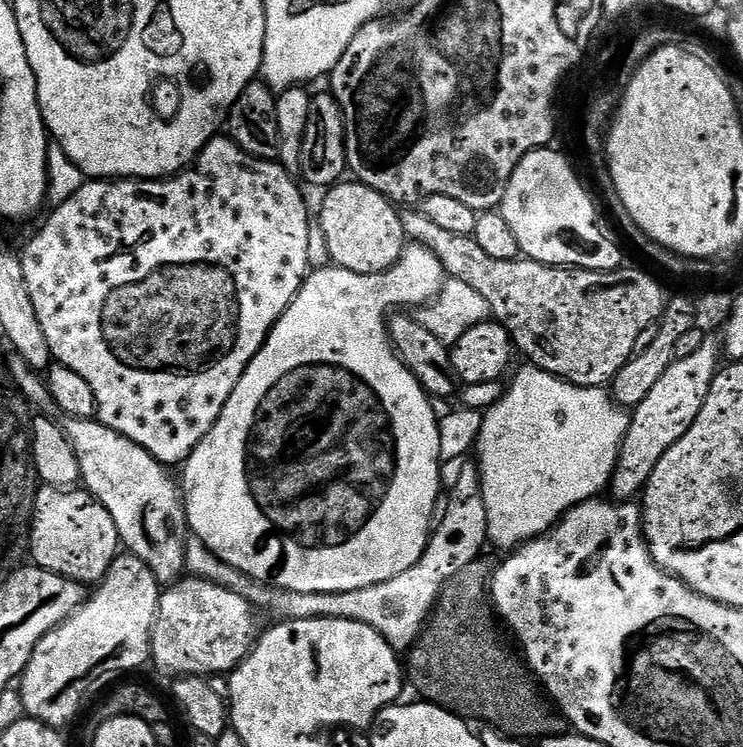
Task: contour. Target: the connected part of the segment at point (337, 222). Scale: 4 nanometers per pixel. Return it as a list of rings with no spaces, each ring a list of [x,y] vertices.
[[[337,182],[323,193],[324,201],[320,204],[318,222],[322,226],[322,234],[326,234],[326,250],[330,250],[330,261],[335,267],[354,270],[354,274],[369,276],[389,272],[400,260],[406,247],[406,237],[402,218],[397,205],[387,200],[378,190],[359,182],[344,184]]]

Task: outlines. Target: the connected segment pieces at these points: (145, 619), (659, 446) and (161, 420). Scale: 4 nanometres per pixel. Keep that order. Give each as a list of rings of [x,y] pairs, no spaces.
[[[121,554],[117,556],[116,561],[112,563],[104,579],[100,581],[98,587],[93,591],[96,593],[94,593],[93,596],[91,593],[74,615],[68,620],[63,620],[54,630],[50,630],[50,634],[46,634],[46,638],[42,638],[42,642],[38,642],[38,646],[34,650],[30,662],[24,668],[23,676],[19,677],[18,680],[18,691],[25,713],[27,713],[31,719],[39,720],[41,724],[48,725],[49,728],[57,730],[63,729],[63,724],[70,723],[71,720],[83,710],[84,703],[88,700],[88,683],[90,683],[91,680],[104,680],[107,676],[114,675],[115,672],[132,672],[135,668],[142,667],[144,663],[147,665],[152,655],[152,627],[156,621],[156,611],[160,605],[161,591],[162,585],[160,581],[156,579],[155,574],[150,570],[150,566],[146,566],[138,557],[131,554]]]
[[[712,334],[705,335],[702,346],[697,352],[689,354],[681,360],[673,359],[672,365],[658,378],[658,383],[642,402],[636,405],[628,422],[628,433],[624,435],[624,444],[620,448],[620,457],[616,469],[612,472],[607,491],[612,491],[611,499],[616,502],[632,502],[643,493],[648,485],[654,466],[686,434],[686,430],[698,418],[698,410],[706,402],[706,394],[714,382],[718,369],[722,364],[722,344]]]
[[[213,138],[200,151],[187,170],[171,177],[154,180],[139,178],[92,178],[66,202],[55,205],[40,233],[22,250],[26,286],[34,301],[38,322],[50,342],[50,354],[55,363],[74,370],[94,390],[96,416],[110,430],[130,438],[142,450],[146,450],[160,464],[183,465],[188,455],[206,438],[206,434],[218,422],[234,386],[258,354],[258,350],[272,333],[272,327],[294,302],[298,290],[310,271],[306,250],[310,247],[310,217],[308,204],[296,185],[297,177],[283,164],[274,160],[259,160],[246,154],[230,138]]]

